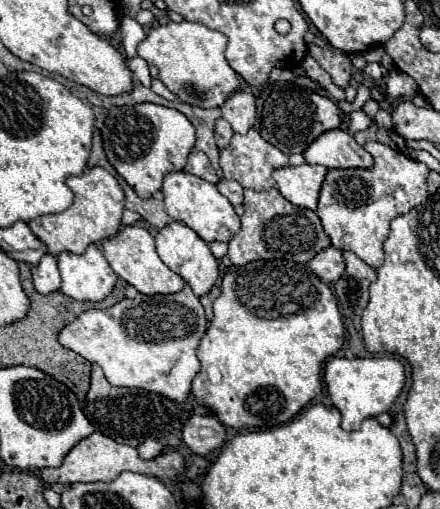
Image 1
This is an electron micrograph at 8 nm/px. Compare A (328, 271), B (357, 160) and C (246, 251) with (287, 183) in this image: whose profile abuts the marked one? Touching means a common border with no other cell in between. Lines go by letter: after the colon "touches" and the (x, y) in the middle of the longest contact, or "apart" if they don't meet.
A: apart
B: touches (317, 164)
C: touches (291, 202)

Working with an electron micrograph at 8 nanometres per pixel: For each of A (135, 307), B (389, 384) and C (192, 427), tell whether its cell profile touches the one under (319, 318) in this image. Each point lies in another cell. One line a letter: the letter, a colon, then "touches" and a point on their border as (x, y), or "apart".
A: touches (198, 358)
B: touches (323, 371)
C: touches (220, 421)

